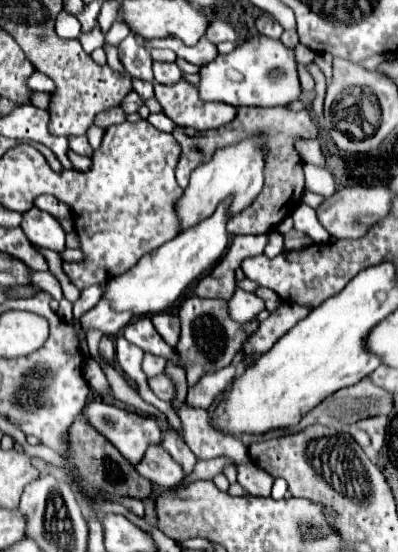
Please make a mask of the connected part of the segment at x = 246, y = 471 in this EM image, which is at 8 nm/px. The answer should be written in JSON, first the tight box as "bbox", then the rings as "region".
{"bbox":[236,462,274,496],"region":[[[254,462],[238,464],[236,468],[238,468],[238,482],[246,488],[250,496],[270,496],[274,478],[268,472],[260,470]]]}

